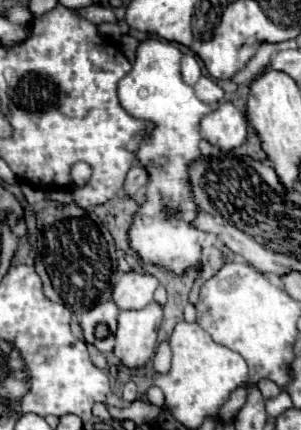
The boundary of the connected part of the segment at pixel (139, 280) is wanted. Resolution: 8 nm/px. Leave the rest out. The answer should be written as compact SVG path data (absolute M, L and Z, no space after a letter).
M139 270L121 272L113 288L113 302L119 308L143 308L153 300L157 284L159 280L153 274L145 274Z

